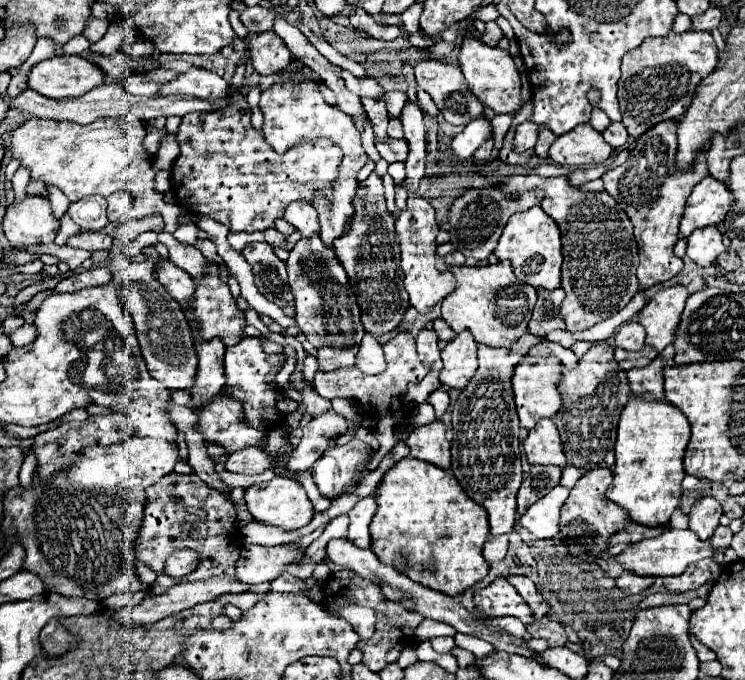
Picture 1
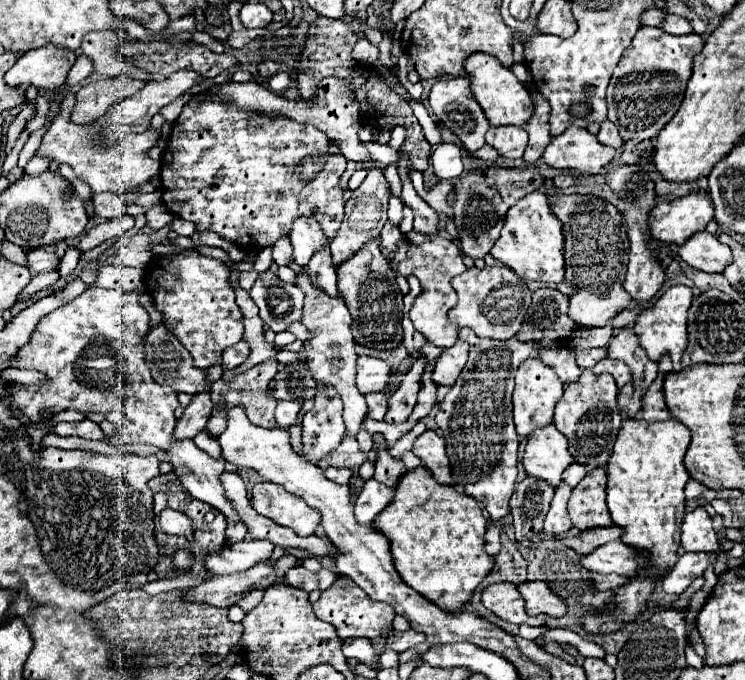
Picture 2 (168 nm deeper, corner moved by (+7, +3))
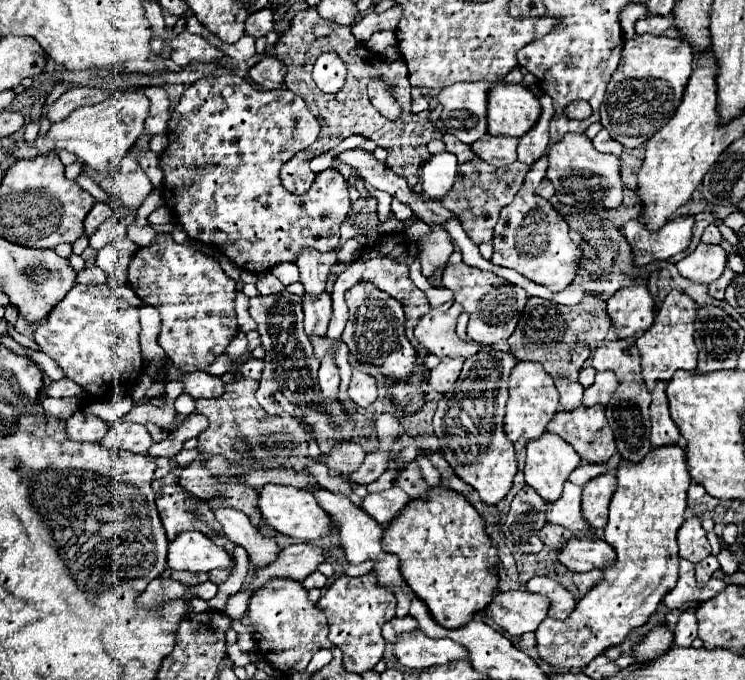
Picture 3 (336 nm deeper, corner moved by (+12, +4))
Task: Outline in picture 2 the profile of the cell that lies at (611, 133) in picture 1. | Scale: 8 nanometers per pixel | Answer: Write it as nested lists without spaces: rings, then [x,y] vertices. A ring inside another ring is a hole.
[[[611,121],[601,123],[601,131],[597,133],[597,139],[599,139],[601,145],[613,147],[613,149],[621,149],[621,147],[623,147],[623,139],[621,139],[617,127],[615,127]]]

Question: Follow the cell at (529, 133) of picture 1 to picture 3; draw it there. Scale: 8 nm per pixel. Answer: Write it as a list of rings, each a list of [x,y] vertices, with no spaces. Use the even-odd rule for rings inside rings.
[[[484,134],[484,138],[472,144],[472,150],[478,158],[490,162],[492,166],[508,166],[516,160],[518,138],[512,136],[492,136]]]

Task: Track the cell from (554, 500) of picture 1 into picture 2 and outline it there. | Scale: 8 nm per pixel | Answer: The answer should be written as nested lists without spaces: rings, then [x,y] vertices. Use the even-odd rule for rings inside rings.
[[[561,483],[561,487],[557,487],[551,509],[549,509],[547,517],[545,517],[543,533],[559,535],[559,533],[565,533],[565,531],[569,531],[573,527],[571,517],[567,513],[567,501],[571,497],[571,491],[573,491],[573,487],[569,487],[567,483]]]

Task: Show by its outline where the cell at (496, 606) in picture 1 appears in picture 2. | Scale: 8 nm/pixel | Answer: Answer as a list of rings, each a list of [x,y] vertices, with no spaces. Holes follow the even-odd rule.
[[[495,583],[483,591],[483,605],[503,621],[521,625],[545,625],[547,615],[529,617],[525,613],[525,601],[513,583]]]

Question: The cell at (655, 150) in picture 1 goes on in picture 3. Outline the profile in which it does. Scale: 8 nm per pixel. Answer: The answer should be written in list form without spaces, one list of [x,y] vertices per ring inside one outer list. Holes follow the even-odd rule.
[[[644,282],[620,288],[608,298],[608,316],[612,318],[618,338],[630,338],[648,330],[654,322],[654,298]]]

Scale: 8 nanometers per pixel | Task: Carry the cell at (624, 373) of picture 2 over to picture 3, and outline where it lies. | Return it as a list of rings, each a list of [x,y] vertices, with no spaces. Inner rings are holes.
[[[604,370],[604,372],[596,372],[596,380],[592,386],[588,386],[584,390],[584,398],[582,398],[582,404],[584,406],[592,406],[592,404],[598,404],[602,402],[606,406],[606,402],[610,400],[612,392],[616,390],[618,382],[616,382],[616,376],[610,372],[610,370]]]

